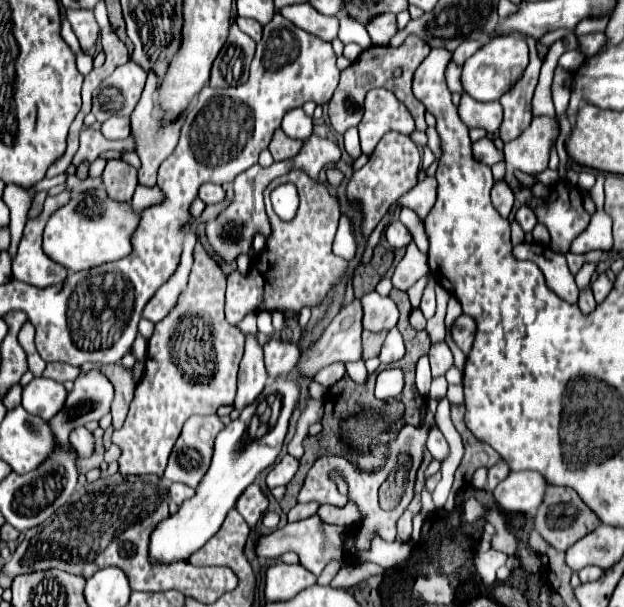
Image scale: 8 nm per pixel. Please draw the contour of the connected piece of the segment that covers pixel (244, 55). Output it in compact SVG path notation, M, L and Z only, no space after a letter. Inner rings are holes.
M235 23L229 39L217 55L211 69L211 87L235 87L247 81L249 65L255 53L255 41L247 37Z

